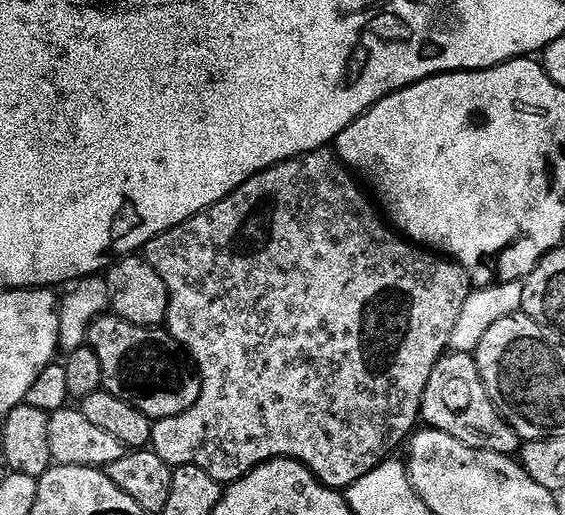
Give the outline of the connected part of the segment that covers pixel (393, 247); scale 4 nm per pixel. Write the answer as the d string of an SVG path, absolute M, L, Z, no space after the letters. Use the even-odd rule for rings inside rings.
M321 149L318 151L307 151L305 155L297 155L294 159L287 159L285 163L275 163L267 171L260 171L257 175L251 175L232 195L228 195L222 201L218 201L213 207L196 215L193 219L187 219L182 225L171 227L168 231L163 231L161 235L156 235L148 242L146 258L149 263L154 265L154 269L160 271L162 281L166 281L166 289L168 290L166 329L179 341L180 346L190 356L193 364L199 367L200 380L202 380L202 393L198 397L198 401L194 401L194 405L190 409L186 409L181 415L176 415L173 419L157 419L151 424L152 443L150 443L150 447L151 450L158 453L158 457L162 457L162 461L166 461L173 468L181 467L183 463L193 463L209 471L218 480L235 481L241 479L247 471L253 471L260 463L266 463L270 459L283 459L287 457L289 459L298 459L300 462L306 464L315 473L316 478L322 480L328 487L347 489L352 484L357 483L366 473L370 473L375 469L385 456L395 452L392 450L400 442L403 444L417 430L418 424L416 424L416 419L418 423L422 415L424 394L426 393L426 385L430 381L430 373L434 373L434 365L438 365L441 355L449 350L452 342L452 334L454 333L454 325L458 325L458 313L462 309L464 302L468 300L470 294L470 280L468 278L468 272L459 263L453 261L451 258L445 257L443 254L437 253L435 250L413 243L411 239L389 226L382 218L377 204L370 198L369 192L367 190L364 190L365 192L360 191L359 186L361 187L361 184L358 182L357 176L349 168L344 166L335 150Z

